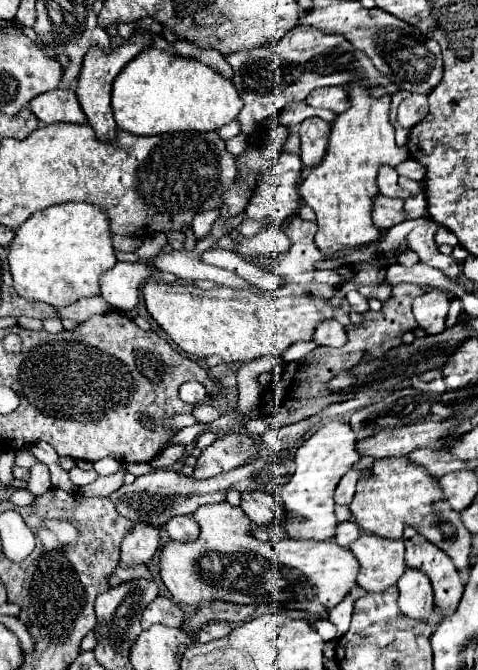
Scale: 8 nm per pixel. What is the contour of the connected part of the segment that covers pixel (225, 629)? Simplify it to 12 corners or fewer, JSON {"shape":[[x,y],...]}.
{"shape":[[209,621],[197,633],[199,643],[223,639],[231,633],[229,623]]}

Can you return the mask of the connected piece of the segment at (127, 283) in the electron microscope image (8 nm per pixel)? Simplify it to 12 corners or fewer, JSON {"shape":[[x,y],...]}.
{"shape":[[117,263],[101,277],[101,295],[131,311],[139,287],[157,271]]}

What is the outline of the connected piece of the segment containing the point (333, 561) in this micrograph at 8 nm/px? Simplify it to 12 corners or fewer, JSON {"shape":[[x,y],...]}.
{"shape":[[227,501],[165,541],[173,601],[331,611],[357,585],[333,541],[259,541]]}

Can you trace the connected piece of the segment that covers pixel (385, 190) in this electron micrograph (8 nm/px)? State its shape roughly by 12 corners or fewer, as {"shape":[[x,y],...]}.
{"shape":[[379,167],[377,185],[385,197],[409,197],[397,185],[397,171]]}

